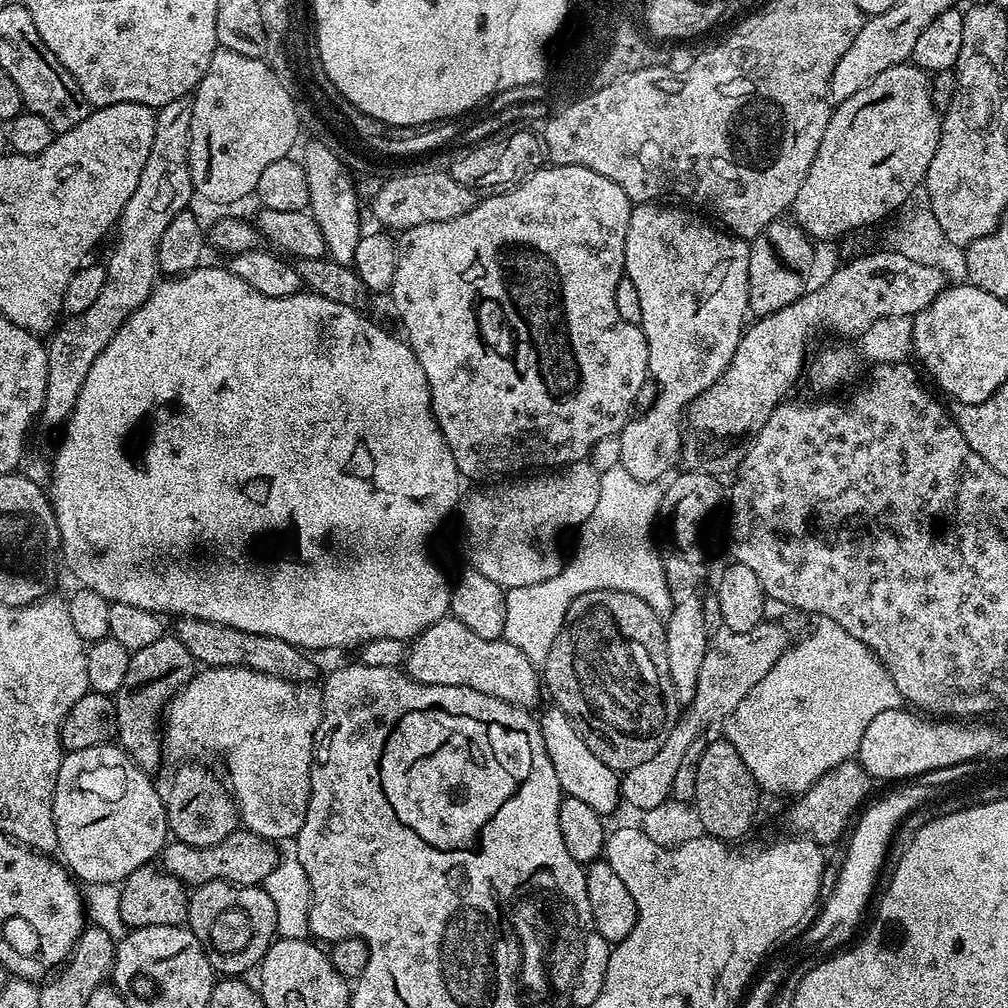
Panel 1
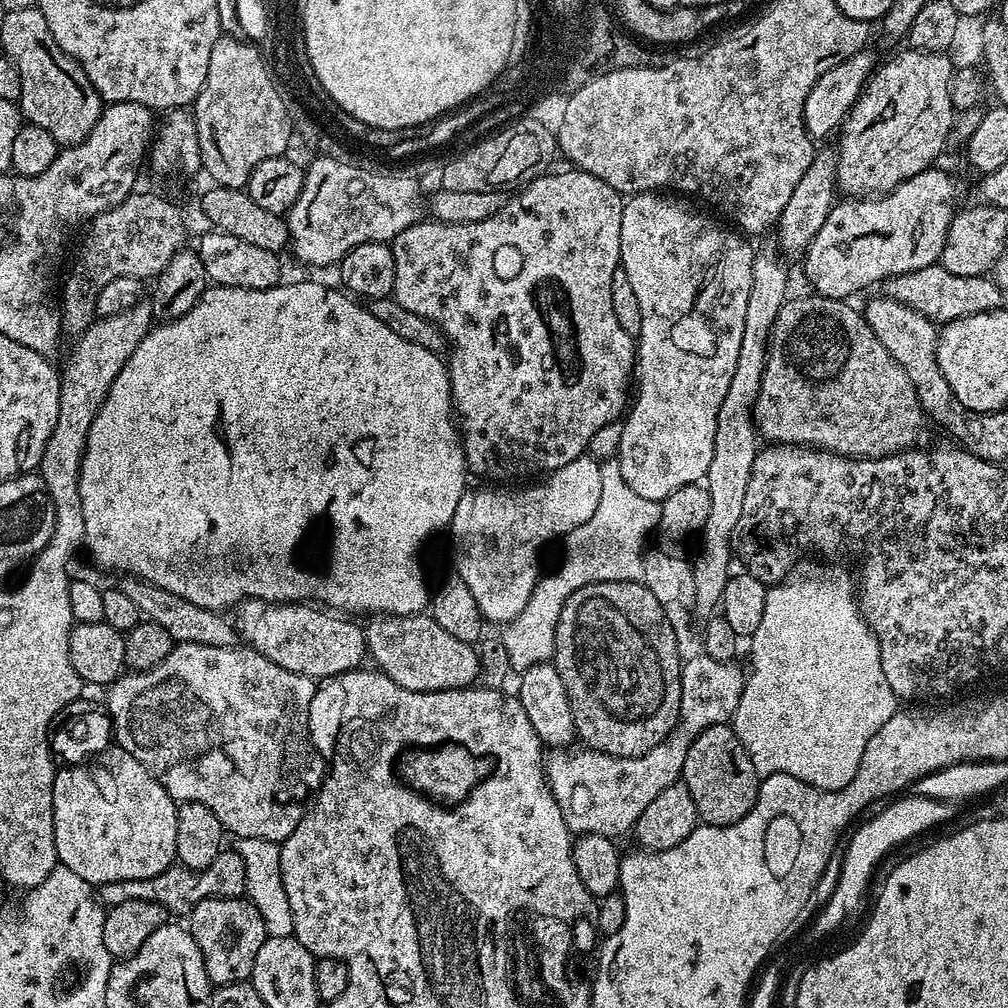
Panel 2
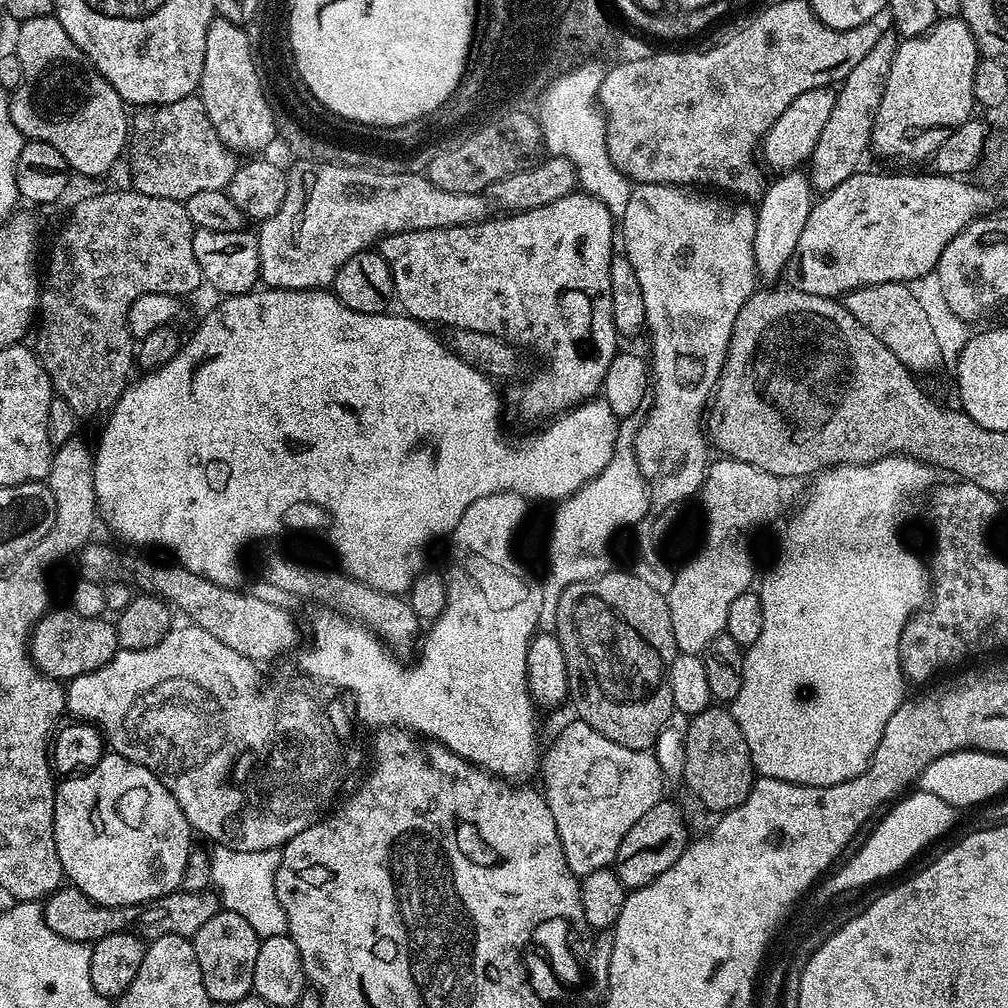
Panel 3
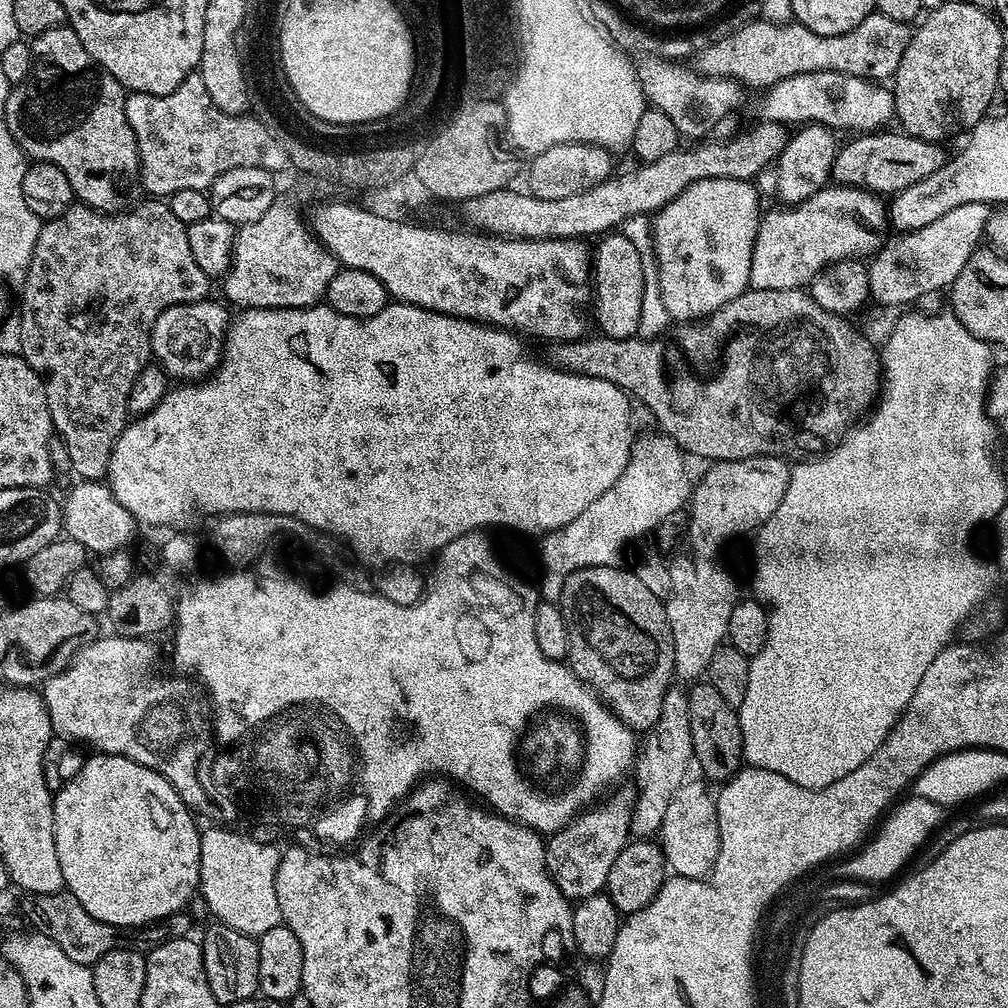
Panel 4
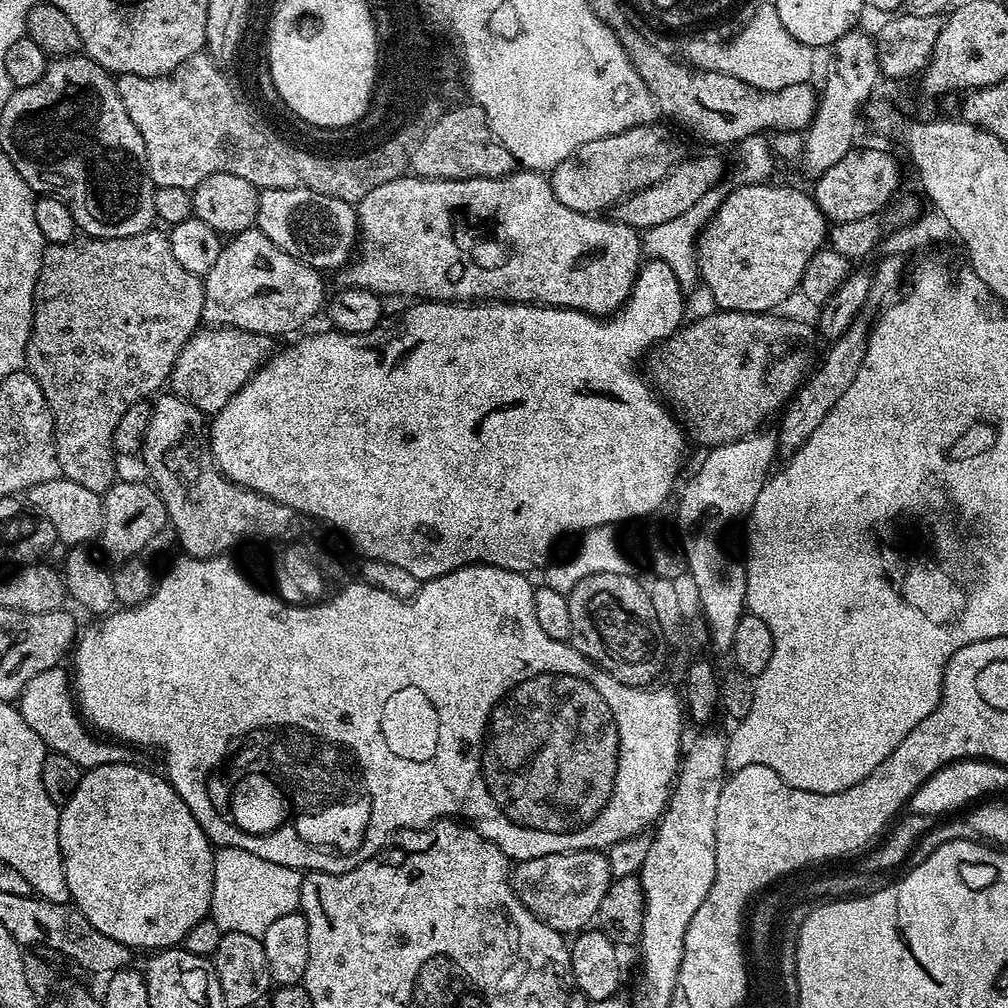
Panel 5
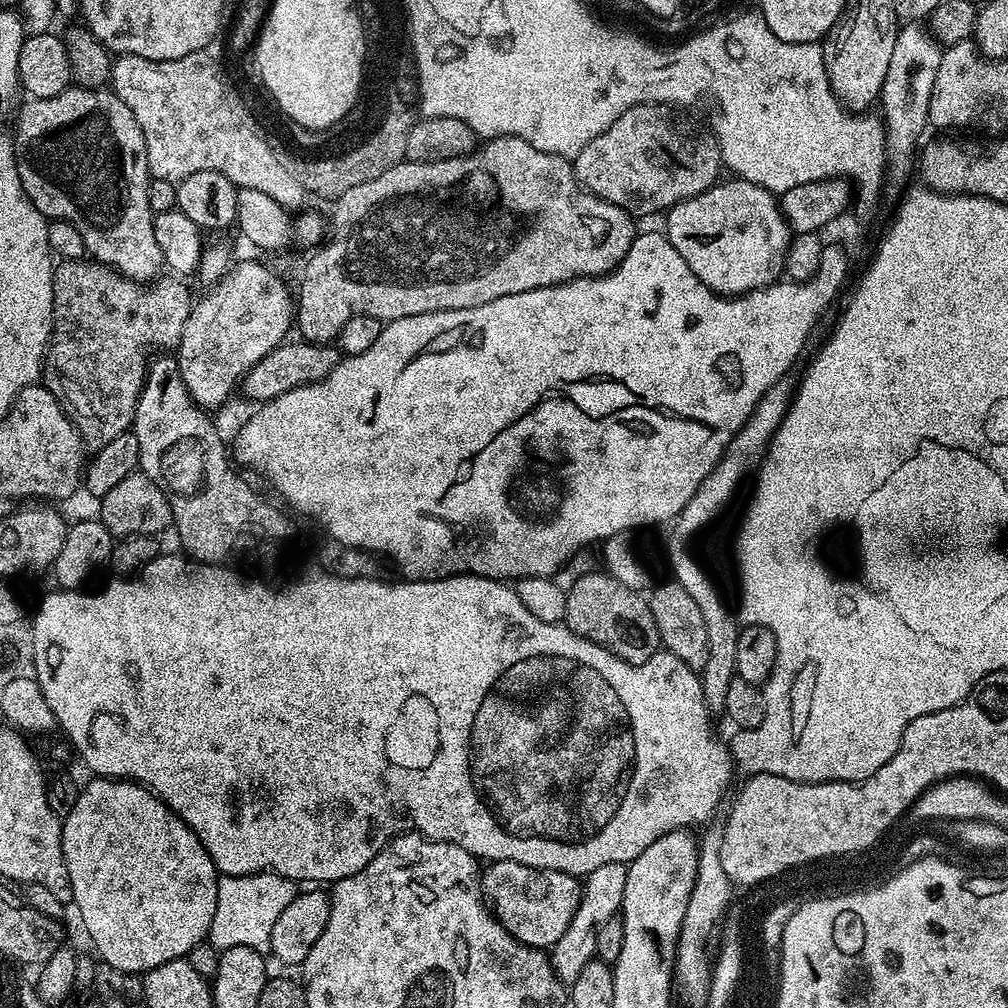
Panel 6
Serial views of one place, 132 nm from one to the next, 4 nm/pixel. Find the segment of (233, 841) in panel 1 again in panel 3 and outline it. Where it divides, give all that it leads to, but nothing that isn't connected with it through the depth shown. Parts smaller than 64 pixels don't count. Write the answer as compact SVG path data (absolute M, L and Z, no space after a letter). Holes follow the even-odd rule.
M61 886L43 901L44 918L50 929L62 938L91 945L97 940L119 932L135 932L145 942L151 942L163 936L195 936L198 930L214 914L222 911L219 896L215 891L186 892L177 890L149 904L135 904L129 908L122 906L102 906L96 904L82 890L71 886Z

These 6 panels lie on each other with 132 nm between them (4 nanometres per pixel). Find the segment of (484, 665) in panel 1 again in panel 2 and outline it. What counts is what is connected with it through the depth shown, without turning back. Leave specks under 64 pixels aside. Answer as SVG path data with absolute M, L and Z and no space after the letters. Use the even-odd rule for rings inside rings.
M376 614L369 624L363 625L364 637L368 643L368 656L375 667L384 672L398 686L415 692L441 692L451 688L467 688L477 683L476 675L480 672L480 660L476 657L476 648L471 644L454 638L447 630L442 630L438 622L434 622L431 614L414 616L385 616Z

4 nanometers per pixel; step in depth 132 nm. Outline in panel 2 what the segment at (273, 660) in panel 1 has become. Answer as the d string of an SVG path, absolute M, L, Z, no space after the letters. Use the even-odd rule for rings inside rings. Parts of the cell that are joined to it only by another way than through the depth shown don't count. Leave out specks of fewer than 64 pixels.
M127 574L119 577L114 587L126 594L134 602L145 621L152 621L162 626L176 644L201 644L202 646L222 646L234 648L238 644L238 633L231 619L219 612L212 612L209 608L194 606L186 598L178 598L178 594L170 594L170 590L162 590L162 586L154 586L145 580L137 580L135 576Z

